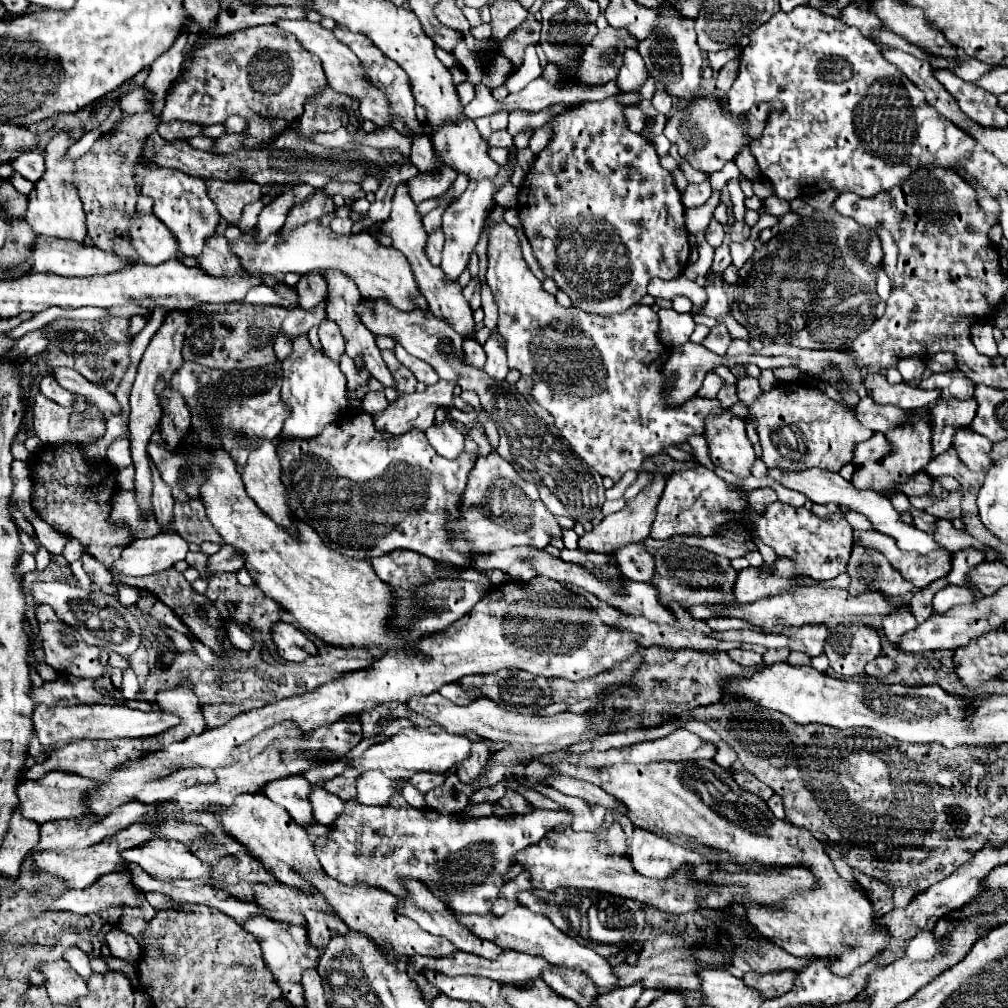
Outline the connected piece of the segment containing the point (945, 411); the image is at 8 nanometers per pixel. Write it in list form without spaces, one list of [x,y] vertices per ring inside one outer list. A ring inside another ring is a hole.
[[[949,400],[933,410],[933,456],[951,448],[957,430],[973,420],[977,412],[975,400]]]

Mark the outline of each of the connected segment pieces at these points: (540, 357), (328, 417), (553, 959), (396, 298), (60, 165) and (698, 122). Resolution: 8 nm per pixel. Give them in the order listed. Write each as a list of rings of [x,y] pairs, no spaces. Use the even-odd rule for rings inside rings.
[[[489,216],[485,222],[487,232],[487,286],[499,306],[497,332],[505,338],[509,368],[519,370],[523,376],[533,378],[531,396],[539,406],[549,410],[555,418],[555,426],[561,430],[563,438],[571,444],[575,454],[587,462],[601,476],[609,476],[619,482],[627,470],[641,472],[647,458],[665,452],[671,446],[679,446],[689,440],[689,436],[705,436],[705,418],[711,414],[733,414],[747,420],[749,410],[743,402],[723,408],[721,402],[693,396],[681,406],[669,406],[669,394],[665,390],[667,378],[663,366],[669,360],[667,348],[659,340],[659,316],[651,306],[635,304],[627,312],[601,316],[589,314],[581,308],[563,308],[555,302],[555,296],[543,290],[543,282],[533,276],[531,268],[523,260],[521,242],[515,230],[505,222],[491,224]]]
[[[299,336],[293,340],[293,352],[287,360],[283,360],[283,388],[281,400],[285,402],[289,416],[285,418],[283,430],[277,436],[277,442],[289,440],[313,440],[317,438],[325,426],[343,418],[347,408],[345,398],[345,376],[339,370],[339,364],[329,360],[323,352],[315,350],[307,336]]]
[[[517,906],[509,912],[505,912],[501,918],[493,916],[491,912],[485,916],[479,914],[459,914],[453,912],[471,932],[475,932],[481,938],[493,940],[497,946],[501,946],[503,950],[517,950],[517,952],[529,952],[529,954],[537,954],[543,956],[545,960],[549,960],[549,964],[553,966],[565,966],[565,968],[577,968],[579,972],[583,972],[585,976],[589,976],[593,980],[593,984],[601,990],[601,992],[611,992],[619,986],[619,978],[613,972],[613,966],[599,956],[593,948],[579,944],[573,936],[557,930],[549,918],[541,916],[541,914],[533,914],[531,910],[527,910],[525,906]]]
[[[317,222],[317,224],[305,224],[305,226],[297,228],[297,232],[289,234],[287,238],[283,238],[281,232],[271,234],[261,244],[255,244],[253,230],[243,232],[233,242],[231,248],[237,256],[241,256],[241,262],[253,274],[257,274],[257,272],[307,274],[311,270],[319,270],[325,266],[341,268],[341,272],[345,272],[353,278],[353,282],[357,284],[363,298],[387,300],[393,308],[397,308],[401,312],[415,310],[417,306],[411,298],[417,298],[421,294],[419,286],[415,282],[415,276],[411,272],[411,264],[405,260],[405,256],[401,256],[401,252],[397,252],[391,246],[383,246],[379,240],[375,240],[367,232],[359,232],[353,236],[333,236],[331,228],[323,228]]]
[[[59,130],[45,146],[43,150],[45,174],[39,182],[35,182],[35,188],[27,194],[25,220],[31,224],[31,228],[39,236],[55,236],[55,238],[69,238],[69,240],[83,242],[87,234],[87,226],[85,226],[83,204],[81,204],[77,186],[73,182],[75,160],[65,158],[71,144],[73,144],[73,134],[69,130]]]
[[[701,94],[699,106],[697,104],[689,104],[689,108],[685,108],[685,118],[679,116],[671,116],[665,124],[663,134],[679,148],[679,154],[697,170],[703,170],[707,174],[721,170],[723,164],[727,160],[733,160],[735,154],[751,140],[757,138],[761,134],[761,128],[765,126],[765,116],[769,116],[769,112],[783,111],[783,103],[779,100],[771,102],[761,102],[757,108],[753,108],[753,112],[749,112],[749,120],[751,124],[747,128],[741,128],[741,124],[737,124],[737,120],[733,120],[729,114],[723,114],[715,96],[705,96]]]

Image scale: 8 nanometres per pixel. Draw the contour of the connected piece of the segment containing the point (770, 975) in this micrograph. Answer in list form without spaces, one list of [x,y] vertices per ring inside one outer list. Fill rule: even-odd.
[[[751,970],[743,976],[745,984],[749,984],[751,988],[759,988],[759,992],[769,998],[777,998],[777,996],[787,994],[793,988],[795,978],[797,978],[797,972],[793,972],[793,970],[765,972],[765,974]]]

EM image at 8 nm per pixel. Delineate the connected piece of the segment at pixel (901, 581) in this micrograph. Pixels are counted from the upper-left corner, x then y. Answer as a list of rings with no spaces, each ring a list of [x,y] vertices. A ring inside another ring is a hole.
[[[853,546],[853,556],[849,558],[849,576],[851,586],[849,592],[861,594],[869,590],[883,590],[889,596],[905,596],[913,590],[913,586],[895,570],[883,556],[877,556],[869,550]]]

